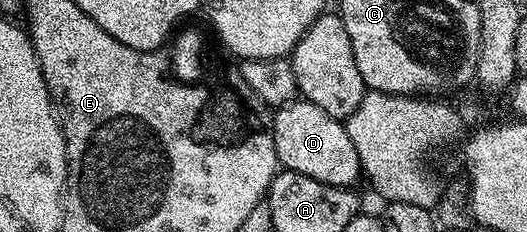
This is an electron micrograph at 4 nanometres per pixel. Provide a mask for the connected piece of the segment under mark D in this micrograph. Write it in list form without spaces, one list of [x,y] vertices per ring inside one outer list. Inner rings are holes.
[[[295,101],[273,112],[272,134],[278,162],[285,170],[312,177],[329,187],[355,186],[354,182],[363,174],[360,157],[353,147],[352,138],[339,120],[328,117],[324,109],[305,101]]]

